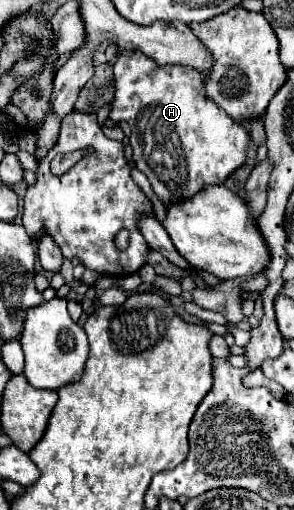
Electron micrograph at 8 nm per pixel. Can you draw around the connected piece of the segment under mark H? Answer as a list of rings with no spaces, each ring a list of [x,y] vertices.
[[[123,51],[113,65],[115,77],[115,101],[109,119],[127,121],[131,127],[129,145],[133,149],[135,167],[147,175],[155,195],[169,201],[181,201],[197,193],[203,185],[221,185],[229,173],[245,163],[245,149],[249,145],[249,133],[243,125],[237,125],[215,101],[205,97],[205,81],[199,71],[181,65],[157,65],[143,53]]]

